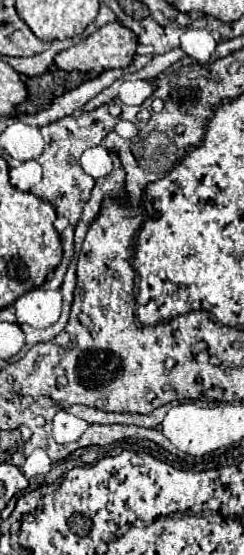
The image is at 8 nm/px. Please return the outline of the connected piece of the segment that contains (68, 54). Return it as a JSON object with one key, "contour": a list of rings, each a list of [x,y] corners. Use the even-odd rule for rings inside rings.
{"contour":[[[105,24],[97,32],[81,40],[79,44],[59,52],[59,56],[55,56],[55,66],[65,72],[77,70],[77,72],[95,72],[95,74],[113,68],[127,68],[135,56],[135,46],[137,46],[137,36],[129,28],[125,28],[123,24]]]}

